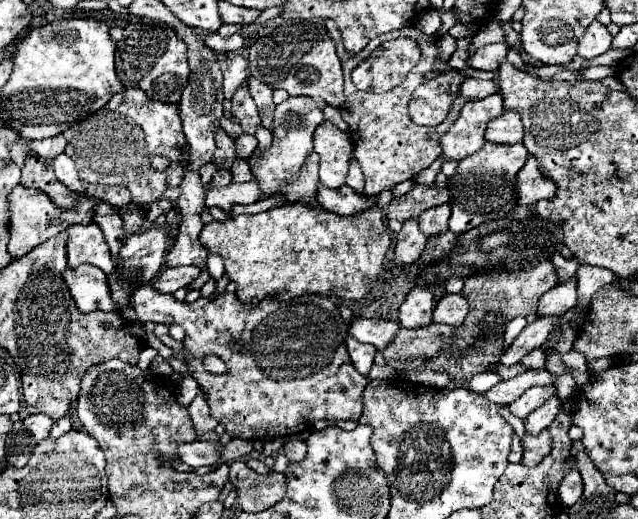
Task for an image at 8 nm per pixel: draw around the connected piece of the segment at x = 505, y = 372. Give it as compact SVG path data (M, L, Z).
M499 364L499 370L495 370L495 374L499 376L499 380L507 380L507 378L513 378L513 376L517 376L517 374L525 372L525 370L527 370L527 368L525 368L525 366L521 366L521 364L515 364L515 366L511 366L511 368L507 368L507 366Z

